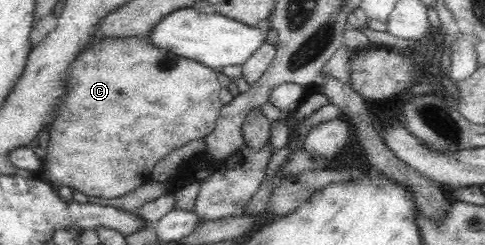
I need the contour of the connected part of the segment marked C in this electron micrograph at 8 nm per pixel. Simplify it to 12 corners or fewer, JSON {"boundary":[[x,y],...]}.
{"boundary":[[150,39],[66,72],[42,178],[123,197],[224,107]]}

